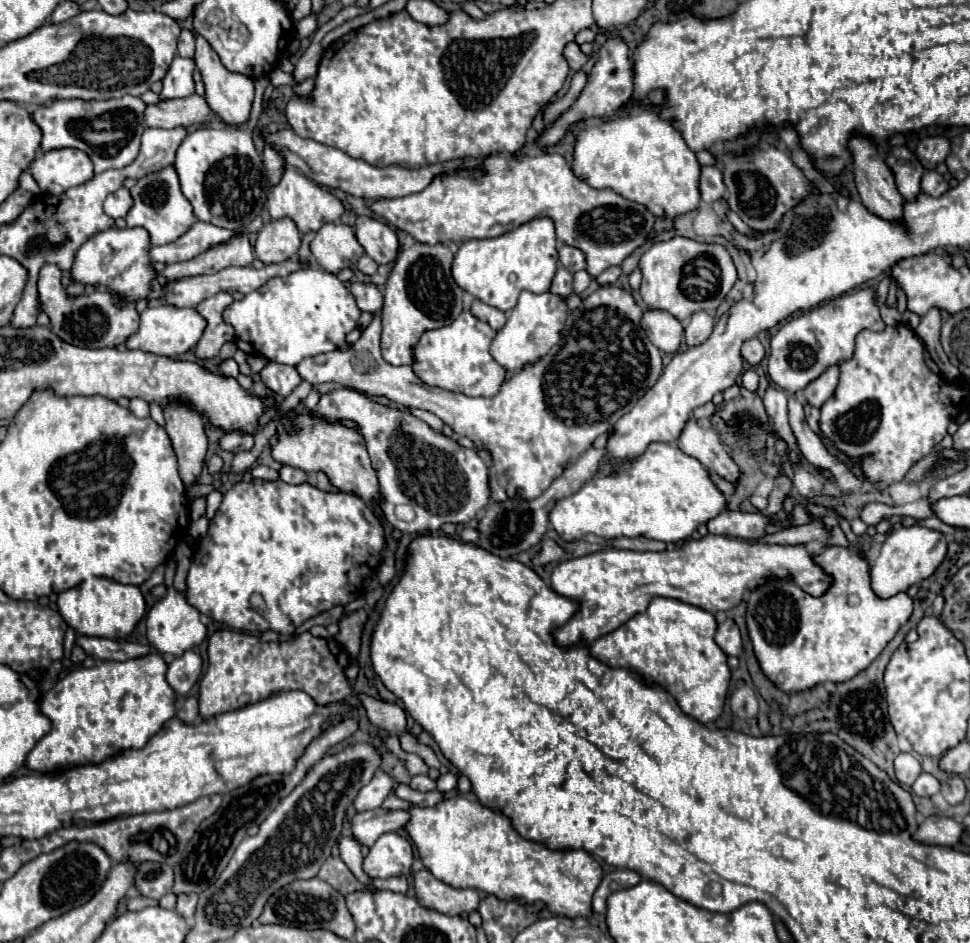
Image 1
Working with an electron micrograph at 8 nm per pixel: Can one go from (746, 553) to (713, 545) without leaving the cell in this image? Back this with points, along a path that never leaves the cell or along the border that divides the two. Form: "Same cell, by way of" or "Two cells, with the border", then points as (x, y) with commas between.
Same cell, by way of (714, 549)

